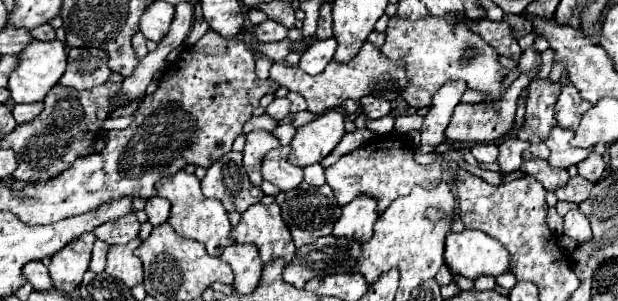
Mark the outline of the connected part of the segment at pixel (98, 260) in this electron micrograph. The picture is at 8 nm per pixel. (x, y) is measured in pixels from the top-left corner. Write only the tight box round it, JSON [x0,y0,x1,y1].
[90,241,110,273]

